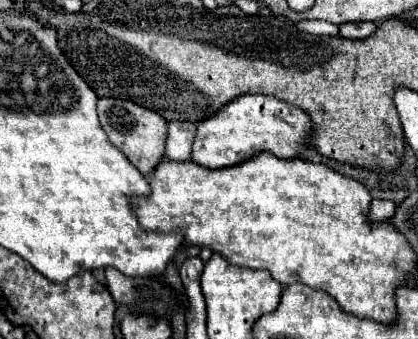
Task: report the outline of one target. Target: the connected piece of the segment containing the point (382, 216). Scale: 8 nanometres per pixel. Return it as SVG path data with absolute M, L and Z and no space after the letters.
M374 199L371 202L368 222L369 224L375 221L385 221L394 215L396 205L389 200Z

